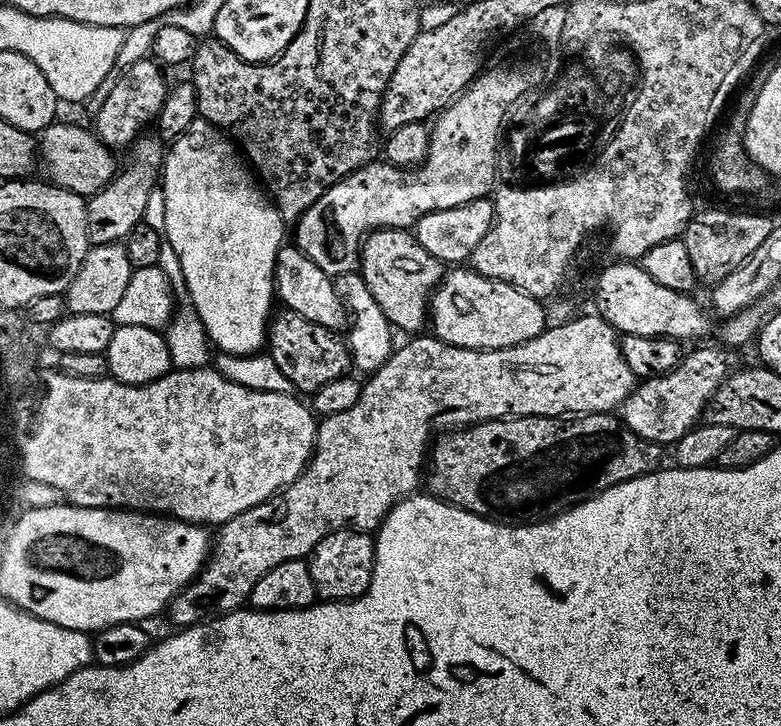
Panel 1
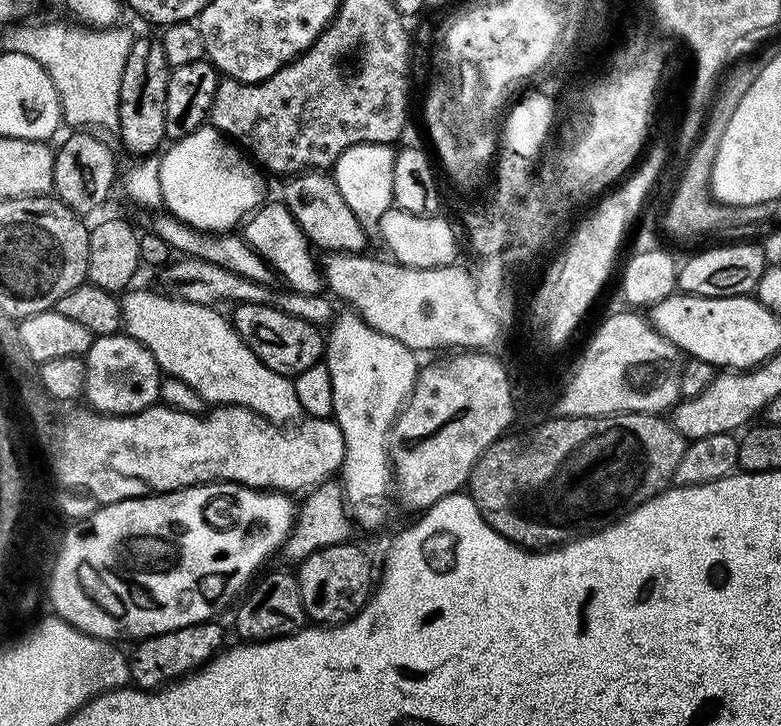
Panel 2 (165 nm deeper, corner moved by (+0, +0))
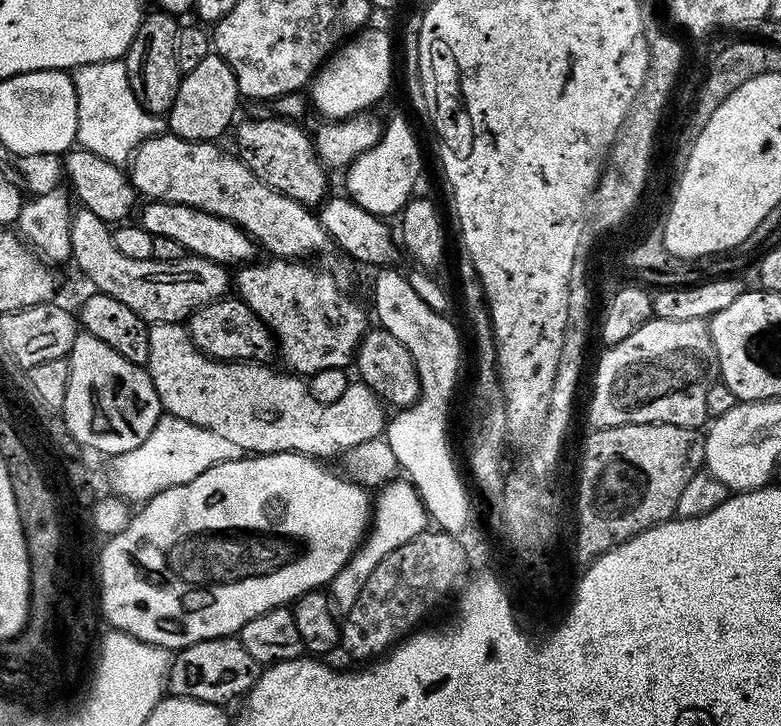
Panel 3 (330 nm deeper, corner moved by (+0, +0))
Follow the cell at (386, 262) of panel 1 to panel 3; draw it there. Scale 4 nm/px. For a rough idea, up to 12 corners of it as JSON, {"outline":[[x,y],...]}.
{"outline":[[275,114],[239,121],[239,159],[300,204],[329,195],[311,135]]}

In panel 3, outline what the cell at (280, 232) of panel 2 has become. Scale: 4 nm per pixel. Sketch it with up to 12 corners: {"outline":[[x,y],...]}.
{"outline":[[148,200],[138,223],[185,253],[243,266],[258,245],[233,220]]}

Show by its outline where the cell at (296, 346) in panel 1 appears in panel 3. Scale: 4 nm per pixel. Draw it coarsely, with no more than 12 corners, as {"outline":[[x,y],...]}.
{"outline":[[239,298],[192,313],[186,327],[213,360],[268,362],[269,328]]}

